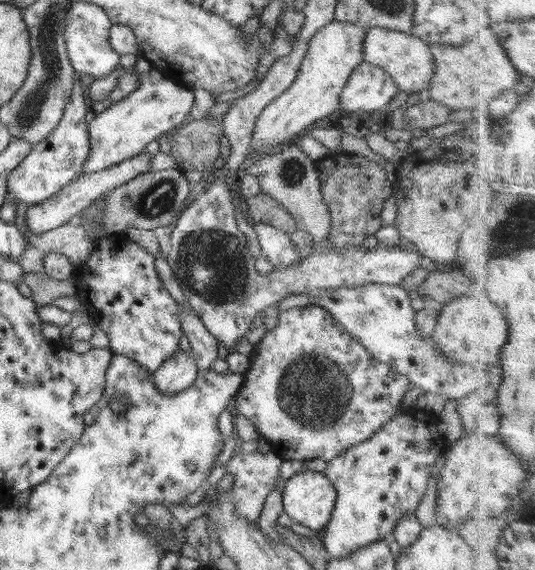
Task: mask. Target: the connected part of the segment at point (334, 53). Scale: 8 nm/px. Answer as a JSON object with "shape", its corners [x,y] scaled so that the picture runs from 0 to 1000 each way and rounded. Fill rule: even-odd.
{"shape":[[[624,33],[615,42],[593,53],[578,72],[570,102],[563,109],[555,137],[521,170],[492,189],[480,207],[465,267],[492,270],[501,263],[548,249],[572,232],[574,221],[615,204],[636,182],[636,167],[652,133],[673,109],[679,109],[679,74],[686,47]]]}

